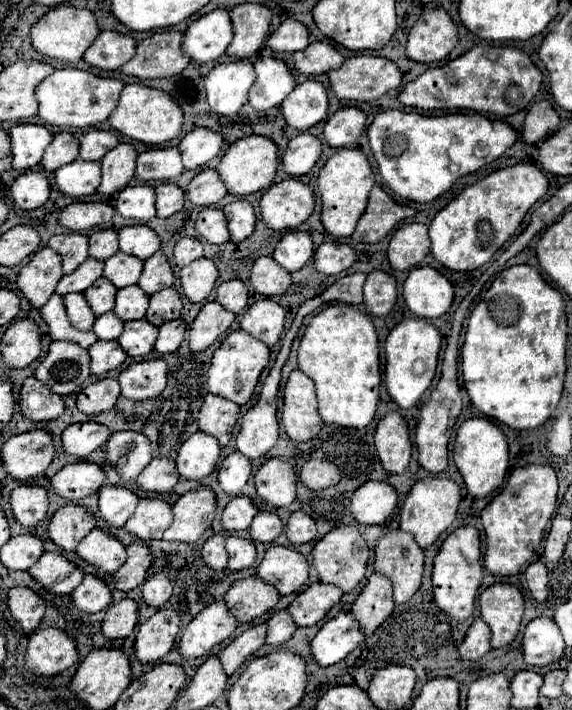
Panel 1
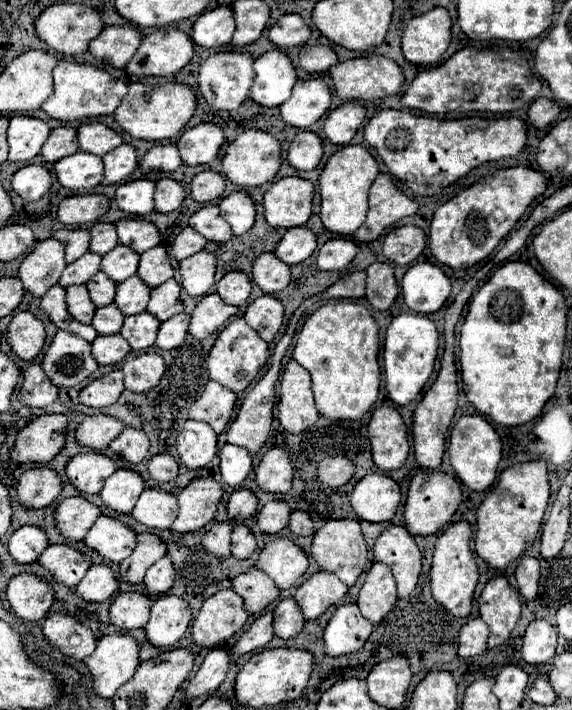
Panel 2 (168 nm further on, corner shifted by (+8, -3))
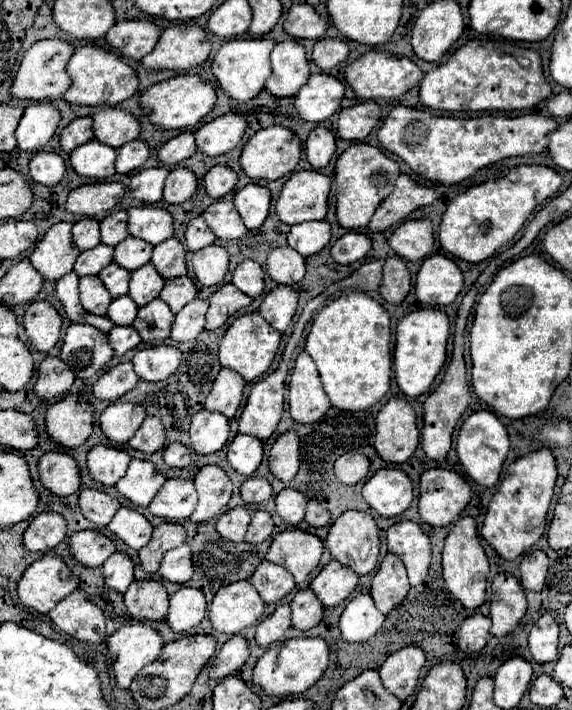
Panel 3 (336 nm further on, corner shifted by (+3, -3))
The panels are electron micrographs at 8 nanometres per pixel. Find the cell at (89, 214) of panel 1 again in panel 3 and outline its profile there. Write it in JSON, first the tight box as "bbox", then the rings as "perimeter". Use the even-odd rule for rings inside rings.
{"bbox":[67,182,125,218],"perimeter":[[[95,182],[75,188],[67,198],[67,210],[81,216],[101,218],[125,196],[121,182]]]}

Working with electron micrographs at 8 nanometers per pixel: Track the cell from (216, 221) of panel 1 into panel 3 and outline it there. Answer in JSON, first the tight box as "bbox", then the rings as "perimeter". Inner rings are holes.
{"bbox":[203,200,249,240],"perimeter":[[[217,200],[213,202],[205,212],[203,218],[207,226],[213,230],[213,234],[221,240],[233,240],[233,238],[243,238],[249,230],[245,228],[239,212],[235,210],[233,202],[223,202]]]}

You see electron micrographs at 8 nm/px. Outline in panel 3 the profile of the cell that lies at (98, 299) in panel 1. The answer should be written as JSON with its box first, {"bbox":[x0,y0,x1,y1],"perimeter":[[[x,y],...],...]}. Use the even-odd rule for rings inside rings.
{"bbox":[99,262,131,298],"perimeter":[[[111,262],[99,276],[101,276],[105,288],[111,292],[113,298],[119,298],[119,296],[125,296],[127,294],[129,280],[131,280],[131,272],[129,270],[125,270],[119,264]]]}

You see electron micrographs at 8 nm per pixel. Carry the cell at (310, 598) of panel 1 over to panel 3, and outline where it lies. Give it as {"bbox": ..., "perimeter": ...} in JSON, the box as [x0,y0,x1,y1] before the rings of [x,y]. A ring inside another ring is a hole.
{"bbox":[309,560,359,608],"perimeter":[[[331,560],[313,578],[309,586],[317,594],[317,598],[325,604],[325,608],[329,608],[343,602],[355,590],[357,582],[359,582],[359,576],[351,568],[345,568],[337,560]]]}

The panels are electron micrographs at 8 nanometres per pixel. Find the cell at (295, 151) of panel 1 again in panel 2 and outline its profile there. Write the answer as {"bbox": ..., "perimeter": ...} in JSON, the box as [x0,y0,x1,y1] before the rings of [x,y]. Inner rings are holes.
{"bbox":[288,132,322,172],"perimeter":[[[300,132],[288,150],[288,164],[300,172],[312,170],[322,160],[322,140],[314,132]]]}

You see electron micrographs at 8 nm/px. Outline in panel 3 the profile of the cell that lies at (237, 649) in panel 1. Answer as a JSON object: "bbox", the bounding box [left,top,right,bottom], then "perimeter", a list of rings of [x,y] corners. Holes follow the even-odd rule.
{"bbox":[255,604,291,646],"perimeter":[[[279,604],[275,608],[275,612],[257,626],[255,640],[259,646],[269,646],[269,644],[277,642],[289,626],[291,626],[291,608],[289,608],[289,604]]]}

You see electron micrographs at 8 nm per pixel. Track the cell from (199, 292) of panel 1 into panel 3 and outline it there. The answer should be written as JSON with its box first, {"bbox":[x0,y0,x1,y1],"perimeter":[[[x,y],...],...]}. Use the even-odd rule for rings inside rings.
{"bbox":[191,244,229,286],"perimeter":[[[211,244],[207,248],[197,250],[191,258],[191,264],[193,264],[197,280],[203,286],[221,284],[229,270],[229,252],[223,246]]]}

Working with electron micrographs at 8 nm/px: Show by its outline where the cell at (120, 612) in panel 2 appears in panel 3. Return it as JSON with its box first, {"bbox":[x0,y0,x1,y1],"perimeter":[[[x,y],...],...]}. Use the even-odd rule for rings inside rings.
{"bbox":[125,580,169,622],"perimeter":[[[135,580],[125,592],[125,606],[141,622],[163,620],[169,608],[169,594],[159,580]]]}

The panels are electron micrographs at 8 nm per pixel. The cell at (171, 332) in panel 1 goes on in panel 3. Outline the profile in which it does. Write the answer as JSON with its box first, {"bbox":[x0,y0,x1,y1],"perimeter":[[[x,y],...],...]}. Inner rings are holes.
{"bbox":[171,298,209,342],"perimeter":[[[195,298],[185,308],[181,308],[175,316],[175,324],[171,330],[171,340],[175,342],[187,342],[195,340],[203,328],[205,328],[205,314],[207,314],[209,302]]]}

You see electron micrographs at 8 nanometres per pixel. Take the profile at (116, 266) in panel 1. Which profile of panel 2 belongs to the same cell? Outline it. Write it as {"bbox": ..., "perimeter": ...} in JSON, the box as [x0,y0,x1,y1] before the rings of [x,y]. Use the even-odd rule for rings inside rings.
{"bbox":[100,246,140,282],"perimeter":[[[116,246],[114,250],[110,250],[108,254],[102,256],[102,264],[100,264],[100,270],[112,278],[114,282],[124,282],[126,278],[134,276],[136,270],[138,270],[138,262],[140,262],[140,256],[126,248],[126,246]]]}

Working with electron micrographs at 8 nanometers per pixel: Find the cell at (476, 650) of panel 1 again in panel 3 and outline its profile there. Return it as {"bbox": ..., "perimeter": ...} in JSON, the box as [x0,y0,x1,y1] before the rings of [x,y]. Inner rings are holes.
{"bbox":[459,614,491,652],"perimeter":[[[473,614],[465,618],[465,622],[459,628],[459,650],[463,652],[479,652],[487,640],[489,640],[489,628],[491,620],[483,614]]]}

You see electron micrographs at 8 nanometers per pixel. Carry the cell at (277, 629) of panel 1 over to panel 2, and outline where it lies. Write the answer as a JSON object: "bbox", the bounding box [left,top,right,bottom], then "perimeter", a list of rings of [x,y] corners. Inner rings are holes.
{"bbox":[274,598,304,638],"perimeter":[[[284,598],[274,608],[274,634],[278,638],[292,638],[296,636],[304,626],[304,616],[296,604],[294,598]]]}

